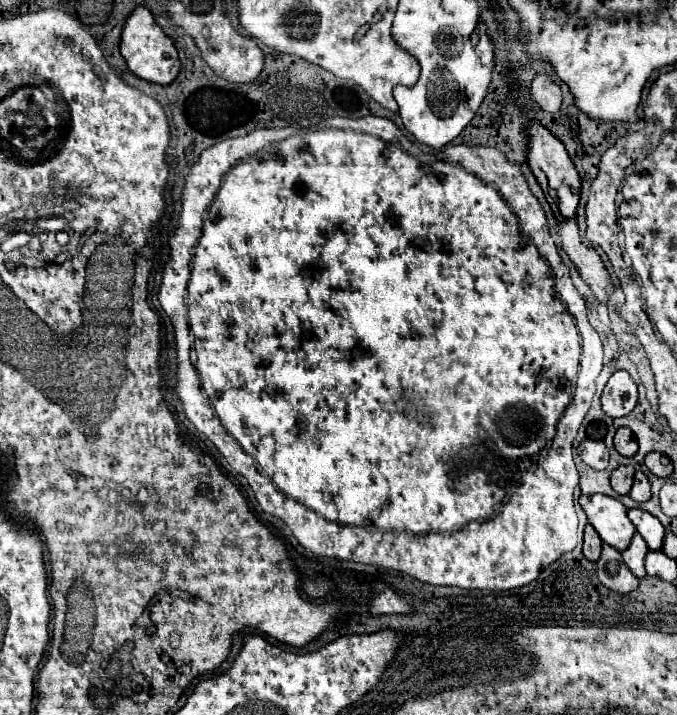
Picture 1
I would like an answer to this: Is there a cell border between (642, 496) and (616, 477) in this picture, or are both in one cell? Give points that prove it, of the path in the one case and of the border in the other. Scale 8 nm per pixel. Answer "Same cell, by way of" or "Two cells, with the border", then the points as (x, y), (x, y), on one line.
Two cells, with the border (629, 495), (629, 492), (631, 491), (634, 482), (634, 473), (636, 471)

